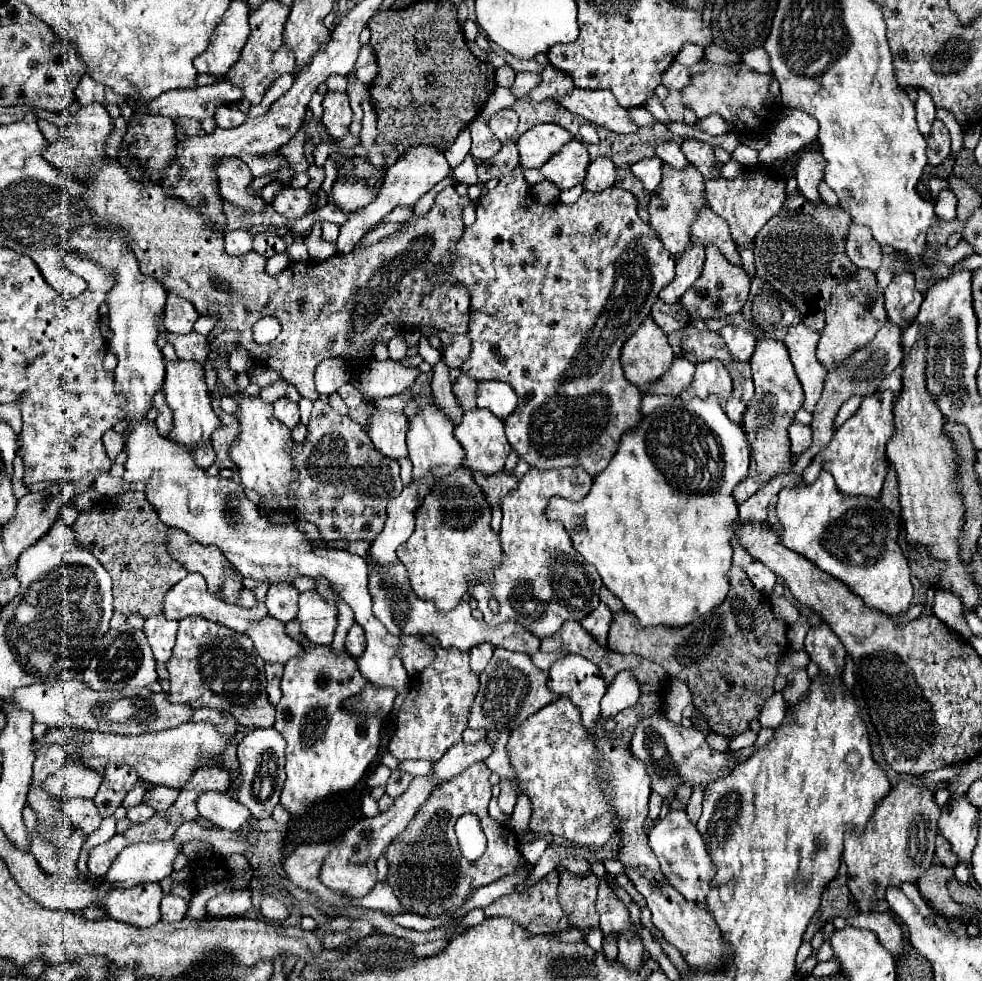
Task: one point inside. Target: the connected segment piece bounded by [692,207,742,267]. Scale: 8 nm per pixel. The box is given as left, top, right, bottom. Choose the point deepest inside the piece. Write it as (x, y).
(709, 228)

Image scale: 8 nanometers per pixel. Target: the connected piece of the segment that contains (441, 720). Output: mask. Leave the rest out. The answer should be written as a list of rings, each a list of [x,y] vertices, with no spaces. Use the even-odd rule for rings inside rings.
[[[434,647],[434,651],[434,661],[414,679],[412,691],[397,712],[396,733],[388,749],[398,761],[438,761],[454,743],[462,741],[462,731],[466,729],[464,717],[468,717],[468,705],[476,697],[478,675],[468,669],[468,653],[444,647]]]

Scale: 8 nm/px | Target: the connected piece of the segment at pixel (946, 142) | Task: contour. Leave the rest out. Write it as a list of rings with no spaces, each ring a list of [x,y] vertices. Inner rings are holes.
[[[934,121],[932,133],[926,137],[928,141],[928,163],[940,165],[950,155],[950,133],[942,121]]]

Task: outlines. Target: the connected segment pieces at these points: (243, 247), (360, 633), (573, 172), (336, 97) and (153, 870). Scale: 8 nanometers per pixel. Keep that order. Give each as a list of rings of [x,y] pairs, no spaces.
[[[238,229],[238,231],[228,231],[224,237],[226,243],[226,253],[228,255],[244,255],[252,249],[252,235],[246,229]]]
[[[352,625],[352,629],[348,631],[348,637],[346,637],[346,651],[356,659],[364,653],[366,649],[366,637],[364,637],[364,629],[360,629],[360,625]]]
[[[572,139],[560,149],[560,153],[554,153],[540,167],[540,171],[544,179],[554,183],[558,189],[572,189],[574,185],[580,185],[584,181],[590,161],[592,159],[586,145]]]
[[[328,91],[322,107],[324,107],[322,123],[324,123],[326,131],[334,139],[342,139],[348,133],[350,123],[352,123],[352,109],[348,105],[348,95]]]
[[[174,839],[128,845],[104,875],[104,883],[112,885],[112,889],[128,889],[148,881],[162,881],[172,873],[178,851],[180,843]]]

